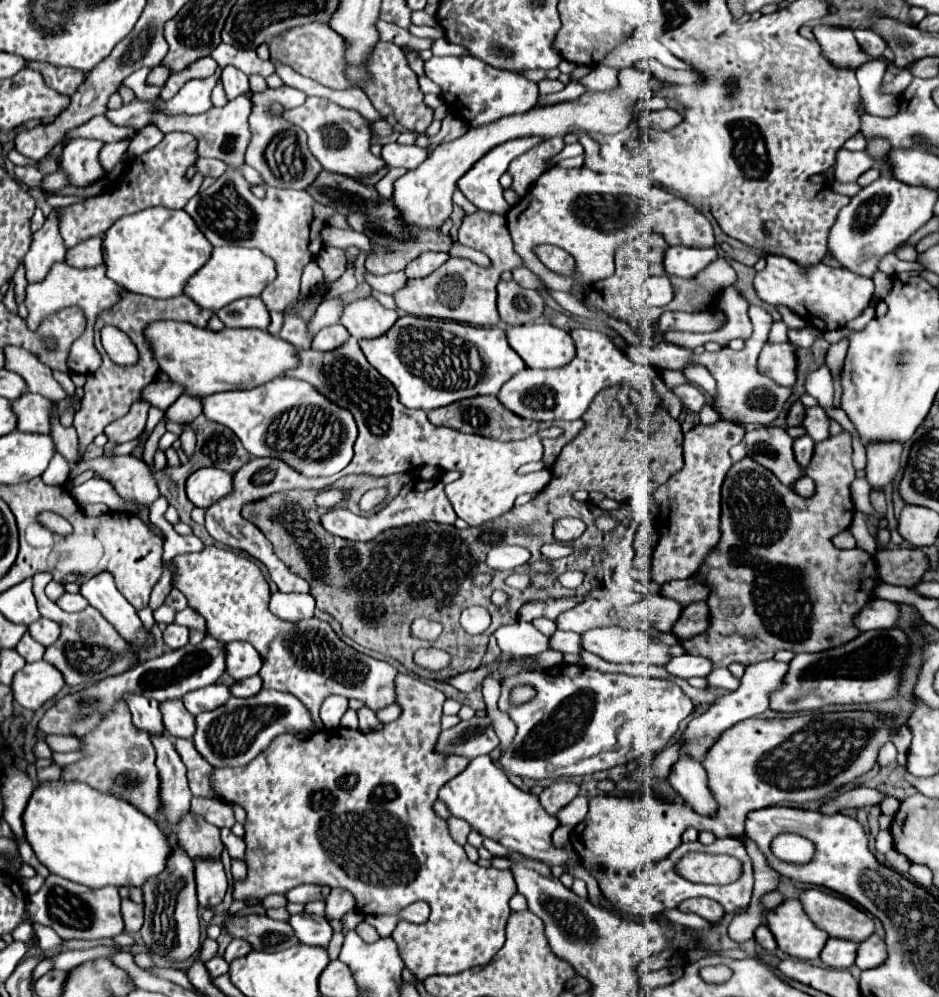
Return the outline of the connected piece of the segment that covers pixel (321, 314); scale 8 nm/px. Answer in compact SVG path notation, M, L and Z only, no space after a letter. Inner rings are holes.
M332 298L332 300L324 300L318 310L316 310L316 316L314 320L308 324L308 332L310 334L316 334L324 324L334 324L340 320L340 312L342 312L342 302L338 298Z

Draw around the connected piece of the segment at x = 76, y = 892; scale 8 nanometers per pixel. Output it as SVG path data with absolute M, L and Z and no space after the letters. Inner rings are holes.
M50 874L34 896L28 898L30 916L34 916L34 922L44 924L52 928L60 938L70 940L104 940L112 938L124 932L124 920L120 912L120 896L118 888L104 886L98 890L92 890L88 886L70 882L66 878L58 878L56 874Z

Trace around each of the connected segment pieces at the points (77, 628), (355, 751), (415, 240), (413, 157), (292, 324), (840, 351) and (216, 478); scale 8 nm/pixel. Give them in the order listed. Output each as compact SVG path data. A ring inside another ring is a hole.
M40 572L38 576L34 576L34 596L38 602L38 612L44 618L54 620L62 634L60 638L46 648L44 660L48 664L52 664L56 670L62 672L64 682L68 686L82 686L82 684L90 684L90 682L98 682L102 678L108 676L116 676L116 674L124 674L130 668L134 668L138 664L136 654L130 650L130 646L126 644L126 640L122 640L118 636L118 632L114 632L114 628L110 624L106 624L104 616L96 610L96 608L84 608L82 612L62 612L54 602L50 602L44 594L44 586L52 580L52 576L46 576L44 572Z
M398 674L398 704L402 706L402 716L390 724L384 726L382 732L376 734L360 734L360 730L350 730L350 728L330 728L330 730L318 730L312 736L308 736L306 740L294 740L292 734L286 736L278 736L270 742L270 746L260 752L250 764L240 766L240 768L212 768L210 780L212 780L212 794L224 802L236 802L246 810L246 822L244 822L244 842L246 842L246 854L244 854L244 862L248 866L248 874L244 880L234 880L234 900L264 900L268 894L286 894L288 890L304 884L304 882L314 882L314 884L326 884L330 888L346 888L354 894L356 898L356 906L362 914L398 914L402 908L410 906L412 902L418 900L426 900L430 904L430 918L424 924L412 924L412 922L398 922L398 926L392 932L392 940L398 946L398 954L404 960L404 966L418 978L424 980L426 976L432 974L456 974L474 966L484 966L488 964L494 954L504 946L504 928L506 928L506 920L510 916L510 908L508 908L508 900L510 896L516 892L516 882L514 882L514 874L510 870L496 870L496 868L482 868L474 862L468 860L464 848L460 844L456 844L448 832L448 824L446 820L442 820L436 812L434 812L434 802L438 796L438 790L452 780L454 776L458 776L468 764L470 758L464 756L442 756L436 752L436 742L438 736L442 732L440 728L440 716L442 716L442 704L444 704L446 696L432 688L430 684L412 678L408 674ZM368 738L368 744L364 746L360 740Z
M324 170L322 176L318 176L318 184L314 184L314 188L308 188L308 192L320 204L332 206L336 212L346 216L350 228L364 232L372 240L374 248L366 258L366 270L376 274L376 276L404 270L410 260L418 258L424 252L448 252L452 248L452 236L450 234L444 236L440 228L418 228L414 224L408 224L402 218L402 212L398 210L394 200L392 198L384 200L378 194L376 186L366 186L360 182L356 184L348 176L332 174L332 172Z
M398 142L394 144L386 144L382 148L382 158L384 162L392 168L392 166L400 166L406 170L414 170L418 168L428 156L426 156L426 148L418 148L418 146L402 146Z
M292 306L286 308L286 316L284 316L284 326L280 330L280 338L294 344L296 348L308 348L310 346L310 340L312 336L306 332L306 324L302 318L298 318L294 312L292 312Z
M848 338L840 340L836 344L830 344L830 348L826 352L826 364L828 364L828 368L830 368L832 374L840 374L842 372L846 350L848 350Z
M198 468L186 480L186 494L194 506L208 508L230 492L230 480L232 474L220 468Z

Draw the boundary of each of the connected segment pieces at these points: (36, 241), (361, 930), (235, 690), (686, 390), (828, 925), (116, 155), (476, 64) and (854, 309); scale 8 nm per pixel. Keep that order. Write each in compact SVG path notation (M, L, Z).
M50 214L46 218L46 224L32 234L30 250L24 256L26 280L30 284L40 282L50 272L52 264L64 262L64 256L66 256L66 248L58 232L58 218L56 214Z
M360 922L360 924L356 926L356 932L358 932L358 936L366 943L374 943L376 940L380 940L380 934L378 934L376 928L370 926L368 922Z
M250 676L246 680L236 682L230 690L232 690L232 696L240 696L240 698L256 696L262 690L262 678L260 676Z
M680 384L680 386L672 388L672 392L680 398L680 402L682 402L688 410L694 410L694 412L700 412L702 404L706 402L704 394L702 394L694 384Z
M810 888L800 894L800 902L808 918L832 938L862 942L870 932L874 932L872 918L846 898Z
M122 140L122 144L104 144L104 148L100 152L100 164L106 170L104 178L110 176L110 172L114 170L114 166L122 160L122 156L126 154L126 148L128 148L126 140Z
M432 56L428 62L424 62L424 70L426 76L442 88L440 96L444 96L450 114L460 116L472 128L494 122L502 116L528 112L538 104L540 92L536 82L526 80L526 76L490 68L472 56Z
M774 254L766 256L766 262L768 262L766 268L758 272L754 278L754 288L760 300L772 306L778 306L778 304L788 306L792 312L804 318L810 326L822 332L844 328L850 320L860 316L872 300L872 292L874 292L872 280L854 276L844 268L838 268L838 266L830 268L826 264L800 266L786 256L774 256Z

